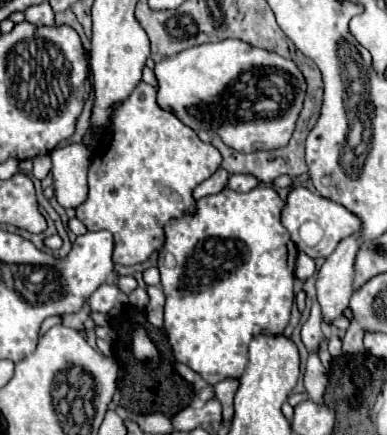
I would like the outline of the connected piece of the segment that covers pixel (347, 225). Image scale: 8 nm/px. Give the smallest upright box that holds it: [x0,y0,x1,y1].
[281,185,359,259]

